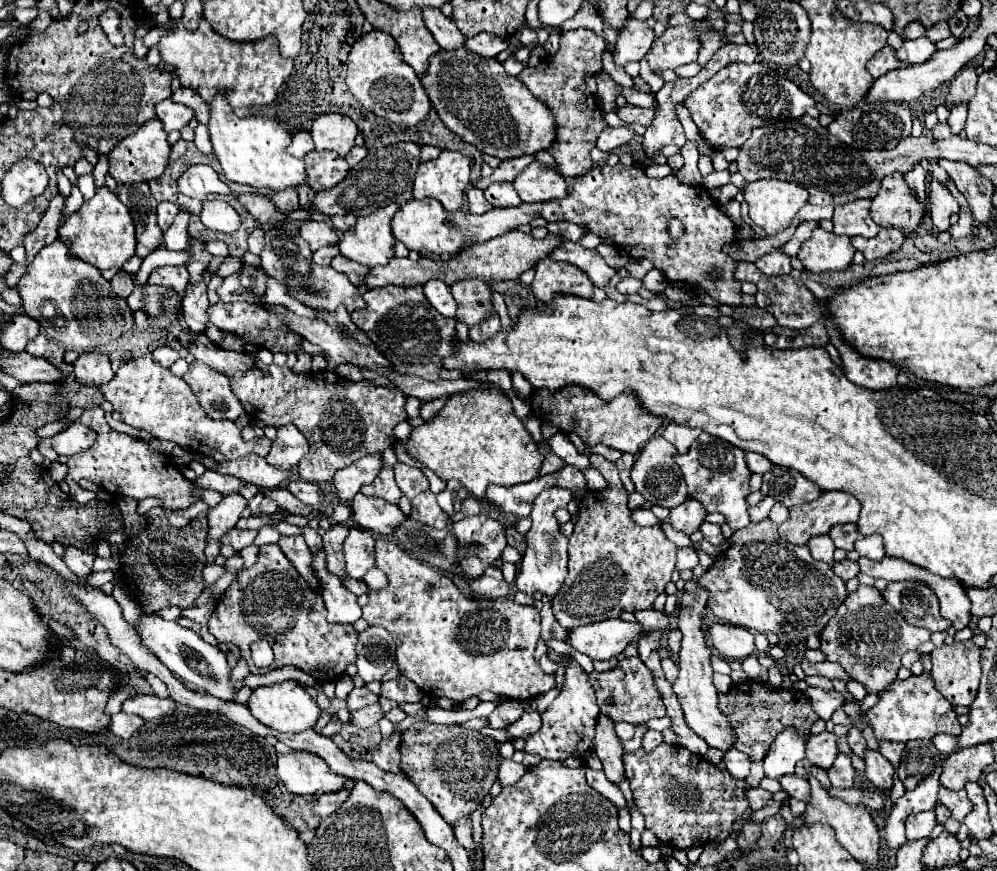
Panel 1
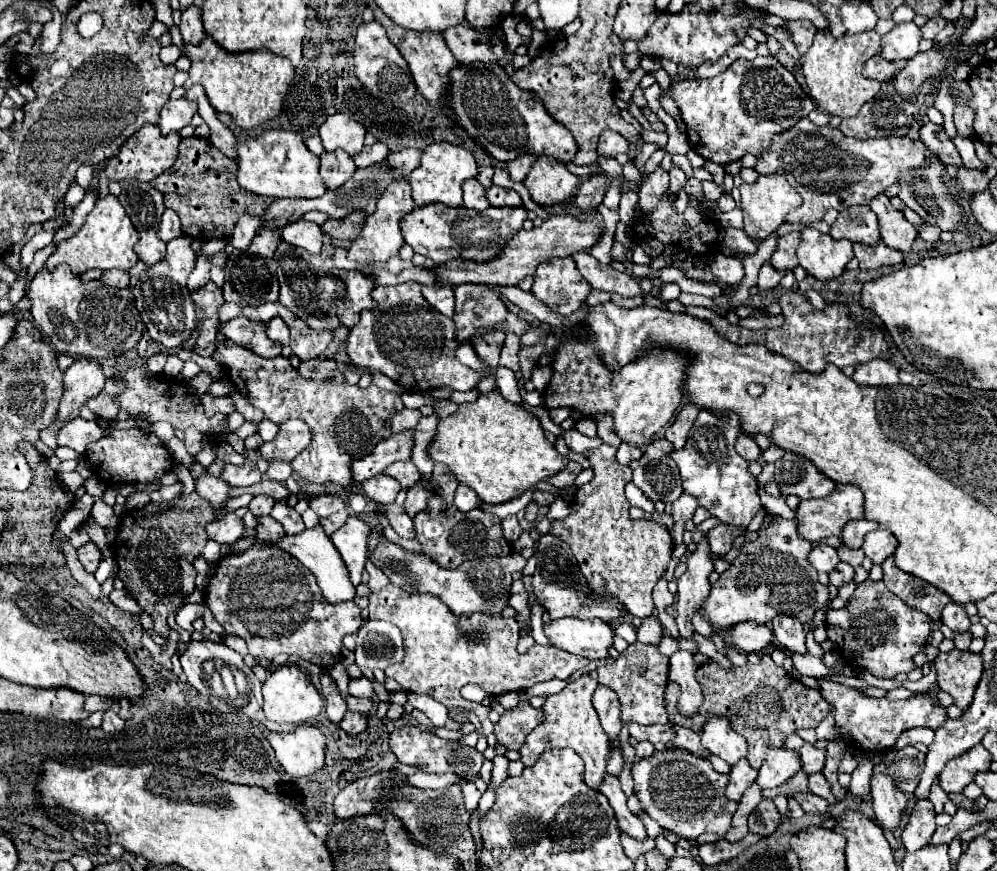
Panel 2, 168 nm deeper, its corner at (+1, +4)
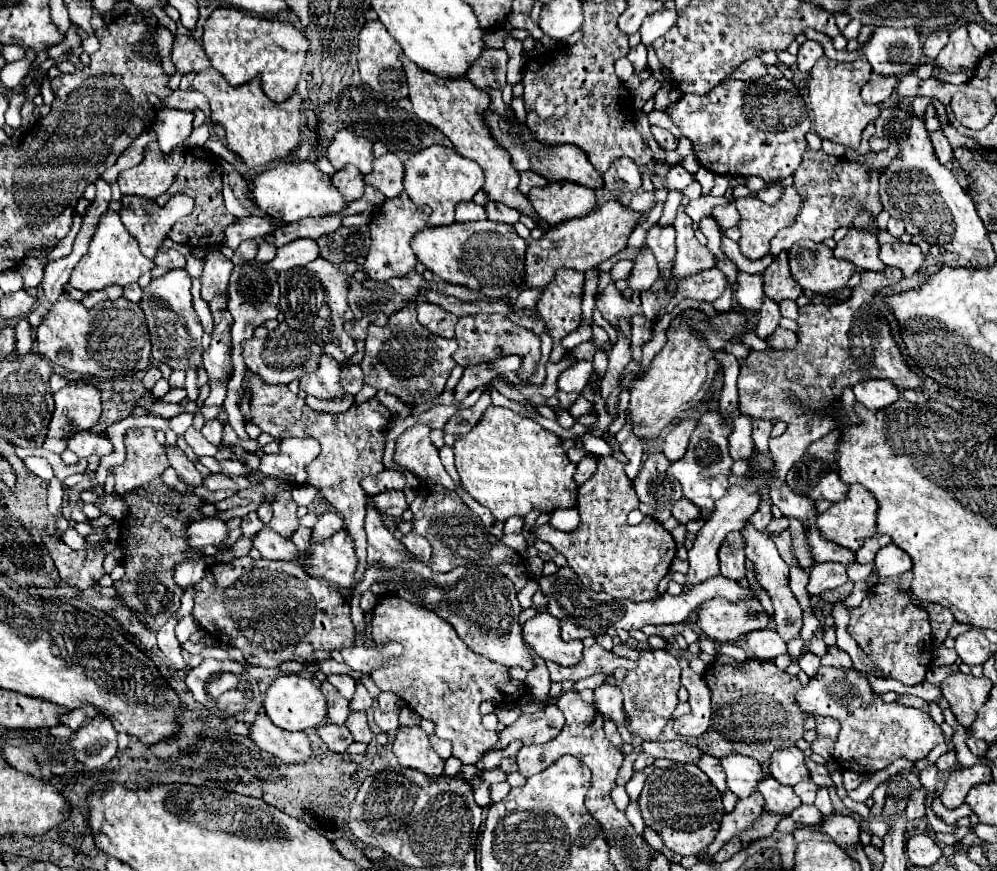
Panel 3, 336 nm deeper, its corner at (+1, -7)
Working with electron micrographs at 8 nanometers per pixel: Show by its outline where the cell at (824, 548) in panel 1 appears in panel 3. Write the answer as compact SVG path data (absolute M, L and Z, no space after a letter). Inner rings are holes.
M818 562L808 570L808 574L810 574L810 582L808 582L806 590L812 596L818 596L824 590L832 590L832 588L838 588L844 582L848 582L846 566L836 564L836 562L824 562L824 564Z

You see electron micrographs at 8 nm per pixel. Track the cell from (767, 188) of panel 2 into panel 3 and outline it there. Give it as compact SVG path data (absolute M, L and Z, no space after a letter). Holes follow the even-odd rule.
M788 186L786 192L782 194L782 198L780 198L776 204L772 204L772 206L760 202L760 200L754 198L754 196L738 198L738 200L736 200L736 208L738 208L738 212L740 212L740 224L738 224L738 228L740 228L740 232L742 232L742 238L740 238L738 244L740 244L742 254L744 254L746 258L750 258L750 260L758 260L758 258L766 256L768 250L770 250L770 240L776 236L776 232L778 232L780 228L784 228L784 226L792 224L792 220L796 220L800 206L802 206L802 198L800 198L800 194L798 194L794 188L790 188L790 186Z

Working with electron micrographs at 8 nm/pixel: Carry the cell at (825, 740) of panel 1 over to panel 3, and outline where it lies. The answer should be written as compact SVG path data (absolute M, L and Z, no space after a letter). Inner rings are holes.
M790 746L784 748L776 754L772 754L772 764L770 764L770 774L786 786L794 786L802 780L810 780L810 772L804 762L804 754L800 748Z

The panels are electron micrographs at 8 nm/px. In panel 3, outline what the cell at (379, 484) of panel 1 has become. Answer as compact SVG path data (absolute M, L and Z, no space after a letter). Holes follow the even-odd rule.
M388 490L384 494L376 494L372 496L374 506L380 514L388 514L388 516L400 516L406 508L406 498L402 490Z

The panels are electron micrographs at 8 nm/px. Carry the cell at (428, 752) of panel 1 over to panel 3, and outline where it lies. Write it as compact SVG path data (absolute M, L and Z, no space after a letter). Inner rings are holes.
M400 726L392 742L392 752L400 766L424 774L444 774L444 760L432 750L426 732L420 726Z

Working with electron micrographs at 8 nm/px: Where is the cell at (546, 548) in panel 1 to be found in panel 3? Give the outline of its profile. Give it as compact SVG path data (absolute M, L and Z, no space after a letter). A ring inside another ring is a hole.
M560 566L558 572L554 576L550 576L550 580L540 580L540 588L544 592L544 596L548 598L548 612L560 620L560 632L564 636L564 640L584 640L588 636L600 636L606 634L608 628L614 630L642 630L642 626L646 624L654 624L654 626L662 626L662 624L678 624L682 620L686 620L686 616L690 612L694 612L702 602L710 600L710 598L726 598L726 600L744 600L744 598L756 598L756 594L750 588L742 588L738 586L738 582L728 580L724 576L714 576L698 586L688 588L686 592L678 594L678 596L670 596L670 594L662 594L652 602L642 602L642 604L634 604L630 600L616 600L612 596L608 596L606 592L592 592L590 588L586 588L580 578L576 576L576 572L572 572L572 568Z

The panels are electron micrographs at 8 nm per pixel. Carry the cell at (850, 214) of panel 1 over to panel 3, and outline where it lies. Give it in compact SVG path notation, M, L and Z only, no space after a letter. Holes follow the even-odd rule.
M850 228L846 238L842 238L834 248L836 258L850 260L858 270L884 270L884 262L878 258L876 234L864 228Z

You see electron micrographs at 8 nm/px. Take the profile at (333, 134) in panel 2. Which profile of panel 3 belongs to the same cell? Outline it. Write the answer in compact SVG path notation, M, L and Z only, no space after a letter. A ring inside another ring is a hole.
M338 130L334 140L330 142L328 150L326 150L328 160L332 162L332 166L336 170L344 168L346 164L356 166L362 174L368 174L372 170L372 142L356 136L354 132L348 130Z

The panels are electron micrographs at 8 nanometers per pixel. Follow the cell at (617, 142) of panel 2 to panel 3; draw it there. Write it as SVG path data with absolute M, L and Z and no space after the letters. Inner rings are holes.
M620 158L610 164L608 172L604 174L604 184L608 190L636 192L642 186L642 174L632 160Z

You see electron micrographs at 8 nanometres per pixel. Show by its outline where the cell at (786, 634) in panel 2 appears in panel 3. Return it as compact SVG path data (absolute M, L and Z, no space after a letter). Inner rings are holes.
M750 524L746 528L742 528L742 534L744 534L746 544L748 544L746 546L746 558L754 564L756 580L760 582L760 586L768 592L768 596L772 600L772 606L774 606L772 618L774 618L774 624L776 624L776 632L780 634L780 638L784 642L790 642L800 634L800 630L802 630L802 614L804 614L800 604L798 604L798 600L794 598L794 594L788 588L788 568L790 566L780 558L776 544L766 534L756 532L756 528L752 528Z

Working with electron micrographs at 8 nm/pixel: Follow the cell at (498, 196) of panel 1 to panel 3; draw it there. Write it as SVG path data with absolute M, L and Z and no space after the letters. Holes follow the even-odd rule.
M490 200L486 206L488 212L488 220L496 220L496 222L506 222L506 224L516 224L520 218L520 212L516 212L514 208L508 208L502 202L494 202Z

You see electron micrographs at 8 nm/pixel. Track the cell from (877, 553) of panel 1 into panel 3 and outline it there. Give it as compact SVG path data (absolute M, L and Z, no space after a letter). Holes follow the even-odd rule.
M888 544L886 548L880 548L880 552L876 552L874 566L876 566L876 572L880 578L890 578L890 576L898 576L898 574L910 570L912 560L896 544Z

